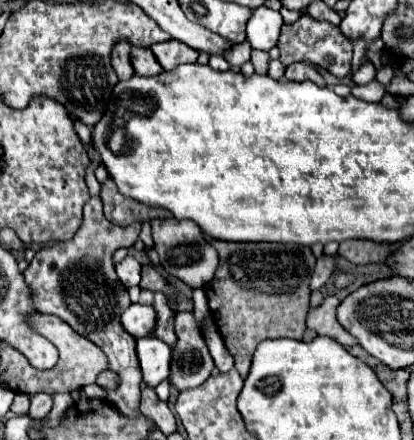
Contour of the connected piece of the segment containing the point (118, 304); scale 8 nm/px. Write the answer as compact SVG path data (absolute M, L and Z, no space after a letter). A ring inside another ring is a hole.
M90 198L84 206L84 222L68 242L44 246L36 252L34 260L24 270L24 280L30 288L34 308L42 314L54 314L68 322L78 334L92 340L108 358L108 368L120 378L118 388L106 390L106 400L114 402L128 418L138 416L140 382L142 372L138 368L138 356L134 352L136 338L130 336L120 322L122 312L132 304L126 288L114 272L112 252L122 246L132 246L138 240L140 224L128 228L114 226L102 214L102 200Z

